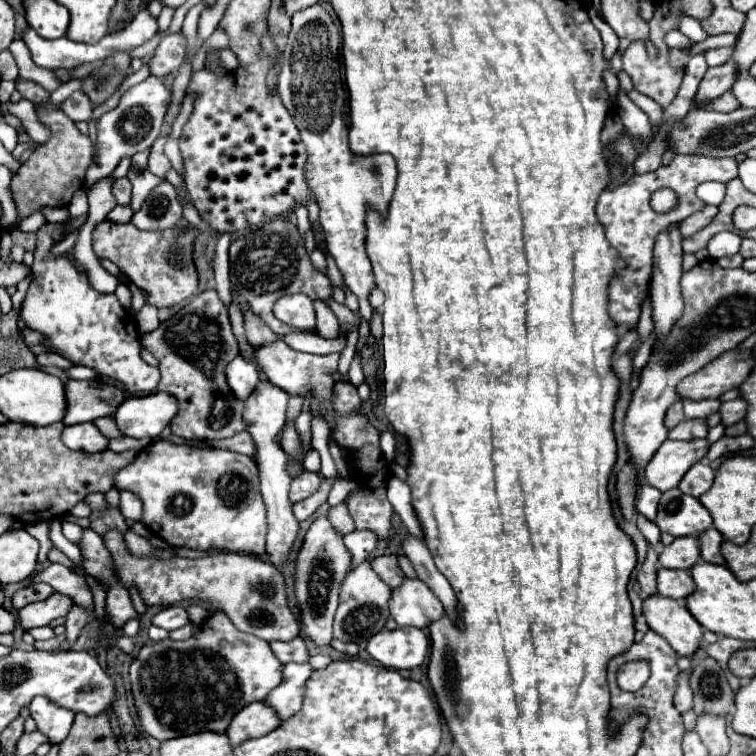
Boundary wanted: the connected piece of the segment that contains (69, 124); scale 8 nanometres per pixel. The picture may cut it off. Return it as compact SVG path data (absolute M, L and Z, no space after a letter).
M17 78L15 86L23 98L27 98L39 106L37 108L39 122L43 122L43 126L47 126L51 130L51 138L33 150L31 158L19 166L17 174L11 180L11 196L13 196L13 202L17 206L17 218L9 226L9 232L17 230L21 220L31 216L33 212L43 210L45 206L67 208L73 192L83 186L87 166L93 162L93 144L91 144L89 136L81 134L75 128L75 122L71 118L67 118L59 110L59 106L49 102L49 92L43 86L39 86L37 82L25 80L25 78Z

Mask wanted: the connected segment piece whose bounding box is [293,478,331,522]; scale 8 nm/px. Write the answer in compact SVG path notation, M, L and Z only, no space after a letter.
M323 478L321 488L313 496L309 496L309 498L305 498L305 500L301 500L301 502L297 502L293 506L295 518L299 518L299 522L301 522L301 520L307 520L309 516L313 516L327 502L329 490L331 490L331 480L329 478Z

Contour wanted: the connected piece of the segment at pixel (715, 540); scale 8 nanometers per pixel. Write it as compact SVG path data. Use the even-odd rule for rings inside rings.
M709 528L703 534L699 534L701 558L711 564L725 564L725 560L721 556L721 542L723 542L723 536L715 528Z

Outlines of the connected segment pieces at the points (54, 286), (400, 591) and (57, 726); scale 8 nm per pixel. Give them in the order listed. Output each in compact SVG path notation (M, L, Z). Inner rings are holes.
M47 224L37 232L39 246L35 250L35 264L31 266L35 280L31 282L31 288L29 288L29 292L23 300L23 306L21 306L23 322L31 330L37 330L39 334L43 334L45 348L67 358L69 362L73 362L77 366L93 368L99 376L107 376L107 378L121 382L125 392L129 392L129 394L153 392L159 384L159 370L141 360L141 342L139 342L137 326L133 326L135 324L133 316L129 316L129 312L119 304L115 294L101 294L101 292L93 290L87 282L85 272L79 272L67 256L51 256L49 254L53 242L61 238L61 232L63 232L63 224L61 226Z
M405 580L393 590L389 600L391 616L399 626L427 628L431 622L443 618L445 610L429 586L421 580Z
M37 696L29 704L31 718L37 722L37 730L49 738L51 744L63 742L73 724L73 712L59 708L45 696Z

